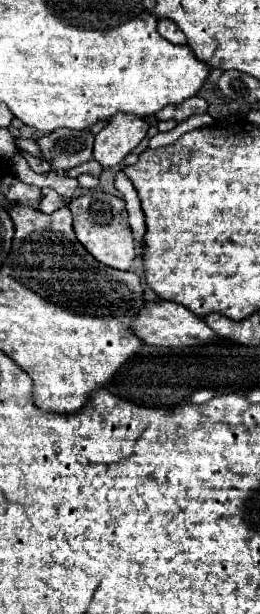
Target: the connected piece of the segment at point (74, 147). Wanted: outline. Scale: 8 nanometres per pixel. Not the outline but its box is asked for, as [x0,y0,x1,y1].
[37,128,93,172]

